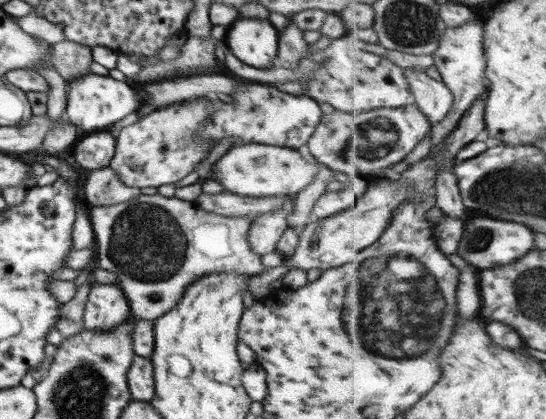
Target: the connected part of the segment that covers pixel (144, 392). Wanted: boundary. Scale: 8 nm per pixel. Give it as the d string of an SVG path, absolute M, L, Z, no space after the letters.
M134 355L127 382L133 400L149 402L154 396L153 365L150 358Z

